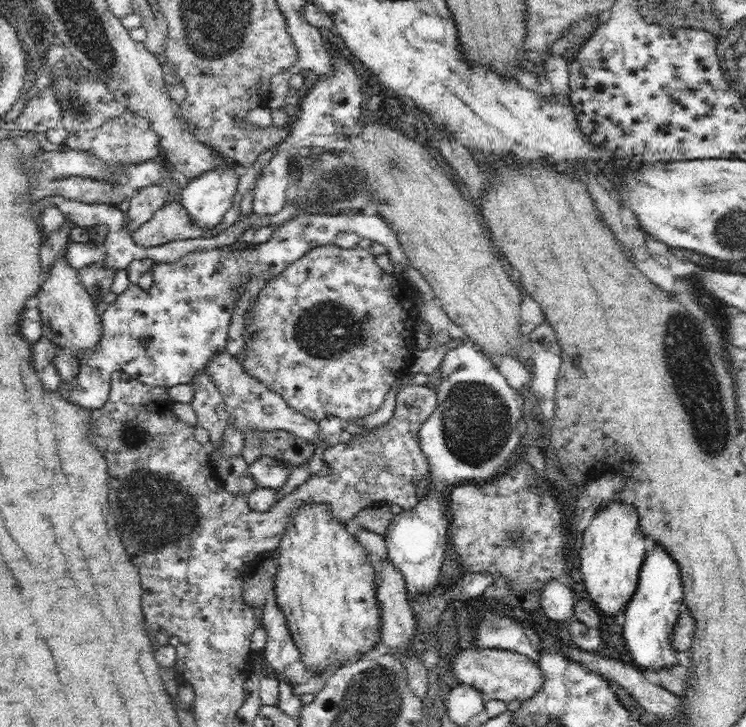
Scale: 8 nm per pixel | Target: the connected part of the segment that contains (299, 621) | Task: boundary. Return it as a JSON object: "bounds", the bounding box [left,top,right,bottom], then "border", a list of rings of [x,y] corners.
{"bounds":[276,505,383,676],"border":[[[306,505],[297,510],[295,514],[295,521],[289,528],[288,534],[284,536],[279,546],[280,549],[280,568],[276,575],[276,597],[280,608],[283,608],[284,614],[288,619],[288,626],[290,627],[294,641],[300,651],[300,660],[304,665],[305,671],[312,674],[312,676],[320,676],[324,672],[328,672],[329,666],[331,668],[339,669],[340,667],[349,664],[352,660],[362,659],[366,654],[370,654],[378,643],[382,642],[382,628],[383,628],[383,604],[379,601],[379,577],[374,566],[368,561],[364,549],[358,547],[358,542],[350,537],[350,530],[344,528],[344,523],[338,522],[330,517],[330,511],[324,505]]]}

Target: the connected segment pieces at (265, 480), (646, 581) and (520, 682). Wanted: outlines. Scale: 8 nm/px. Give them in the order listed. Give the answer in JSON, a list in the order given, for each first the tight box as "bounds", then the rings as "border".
[{"bounds":[250,454,292,489],"border":[[[263,454],[250,465],[251,475],[257,478],[260,486],[279,489],[286,486],[290,478],[292,464],[284,458]]]},{"bounds":[624,541,684,668],"border":[[[656,541],[648,551],[640,566],[636,590],[630,600],[624,604],[625,622],[624,638],[630,648],[629,652],[637,666],[645,668],[653,665],[670,665],[675,663],[675,652],[670,649],[670,632],[681,615],[684,607],[684,585],[679,564],[671,552],[661,542]]]},{"bounds":[452,646,540,701],"border":[[[484,646],[460,648],[456,651],[456,656],[454,656],[452,672],[454,672],[456,680],[468,686],[468,689],[478,689],[483,694],[485,701],[490,700],[490,698],[501,698],[506,701],[518,698],[524,701],[532,696],[536,691],[536,686],[540,684],[540,669],[538,668],[538,664],[534,664],[532,660],[519,652],[506,648],[488,648]]]}]

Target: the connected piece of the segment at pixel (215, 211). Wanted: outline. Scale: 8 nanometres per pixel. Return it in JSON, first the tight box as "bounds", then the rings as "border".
{"bounds":[181,166,239,230],"border":[[[227,166],[226,170],[210,171],[188,181],[181,190],[181,203],[196,230],[216,228],[232,206],[239,175]]]}

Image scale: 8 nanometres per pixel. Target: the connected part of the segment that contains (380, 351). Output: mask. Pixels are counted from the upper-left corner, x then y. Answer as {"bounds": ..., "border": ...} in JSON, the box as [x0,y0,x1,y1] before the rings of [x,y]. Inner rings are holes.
{"bounds":[242,243,419,423],"border":[[[334,243],[312,248],[312,250],[305,252],[300,260],[288,265],[288,268],[280,276],[270,279],[259,290],[254,305],[246,313],[249,314],[248,324],[245,326],[246,332],[248,332],[248,342],[245,343],[246,354],[242,358],[243,370],[262,384],[266,384],[267,388],[282,395],[296,410],[300,410],[308,418],[317,422],[323,417],[333,415],[345,420],[345,423],[349,423],[353,419],[376,413],[382,403],[386,401],[385,396],[394,385],[397,377],[402,371],[405,371],[408,360],[412,360],[413,357],[413,352],[410,351],[406,343],[406,330],[415,325],[415,316],[419,312],[416,304],[413,303],[412,290],[417,290],[417,287],[411,282],[409,283],[403,276],[396,275],[394,278],[386,275],[376,263],[376,258],[370,252],[370,248],[356,246],[345,249]]]}

